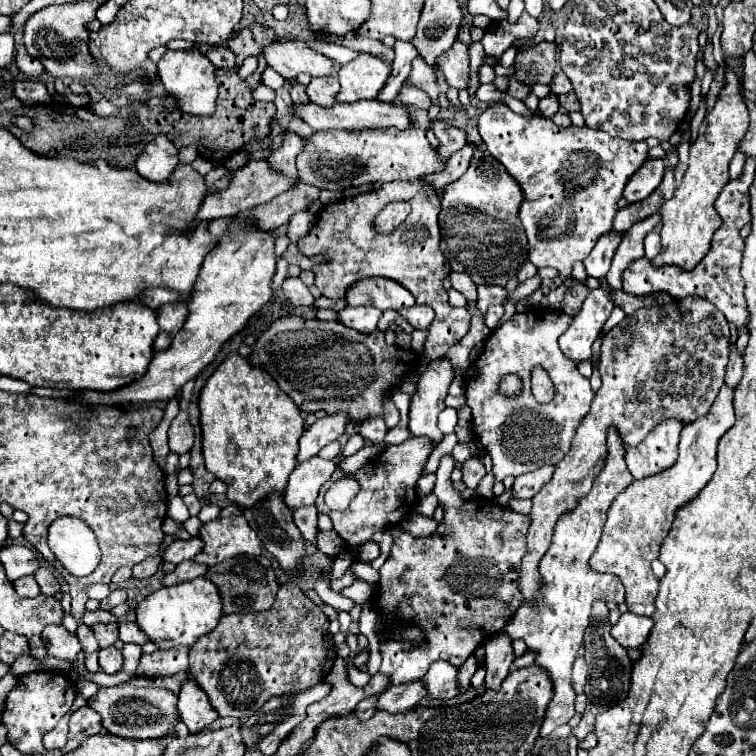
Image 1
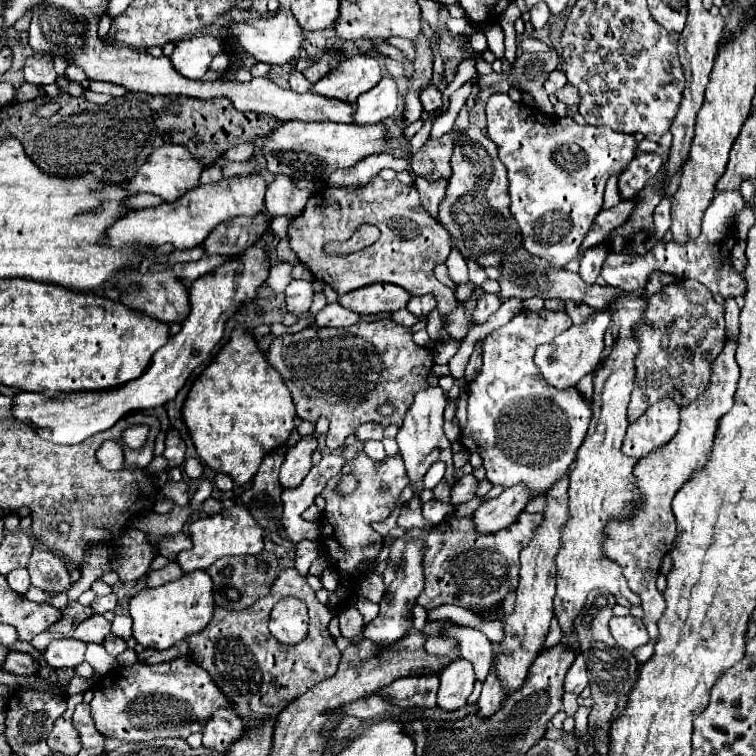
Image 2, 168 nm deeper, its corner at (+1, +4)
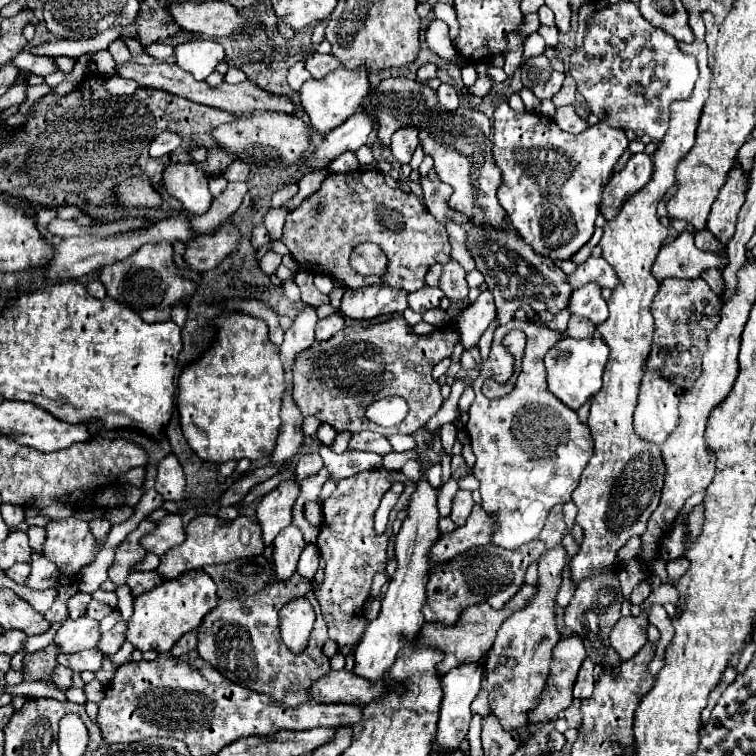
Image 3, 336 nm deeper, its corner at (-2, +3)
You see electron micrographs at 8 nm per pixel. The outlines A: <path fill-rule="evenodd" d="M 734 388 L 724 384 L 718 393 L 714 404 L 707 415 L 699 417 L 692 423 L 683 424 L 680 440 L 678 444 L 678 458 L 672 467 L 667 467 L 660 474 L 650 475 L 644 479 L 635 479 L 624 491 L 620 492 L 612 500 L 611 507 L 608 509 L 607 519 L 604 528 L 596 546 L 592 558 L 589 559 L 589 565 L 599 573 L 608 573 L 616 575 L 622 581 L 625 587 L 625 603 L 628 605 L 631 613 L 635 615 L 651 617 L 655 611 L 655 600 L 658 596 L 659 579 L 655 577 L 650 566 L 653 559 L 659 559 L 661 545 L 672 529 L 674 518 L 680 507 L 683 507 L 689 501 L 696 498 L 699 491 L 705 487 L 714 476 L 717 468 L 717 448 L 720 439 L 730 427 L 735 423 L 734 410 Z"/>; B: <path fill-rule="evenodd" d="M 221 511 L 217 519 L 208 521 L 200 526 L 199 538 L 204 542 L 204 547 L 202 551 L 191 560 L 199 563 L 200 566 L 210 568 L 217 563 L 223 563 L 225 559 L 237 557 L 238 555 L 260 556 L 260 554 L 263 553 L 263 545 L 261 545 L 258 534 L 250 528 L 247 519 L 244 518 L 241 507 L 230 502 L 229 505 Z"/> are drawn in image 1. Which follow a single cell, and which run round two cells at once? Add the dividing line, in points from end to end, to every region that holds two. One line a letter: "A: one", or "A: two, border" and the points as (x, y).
A: one
B: one

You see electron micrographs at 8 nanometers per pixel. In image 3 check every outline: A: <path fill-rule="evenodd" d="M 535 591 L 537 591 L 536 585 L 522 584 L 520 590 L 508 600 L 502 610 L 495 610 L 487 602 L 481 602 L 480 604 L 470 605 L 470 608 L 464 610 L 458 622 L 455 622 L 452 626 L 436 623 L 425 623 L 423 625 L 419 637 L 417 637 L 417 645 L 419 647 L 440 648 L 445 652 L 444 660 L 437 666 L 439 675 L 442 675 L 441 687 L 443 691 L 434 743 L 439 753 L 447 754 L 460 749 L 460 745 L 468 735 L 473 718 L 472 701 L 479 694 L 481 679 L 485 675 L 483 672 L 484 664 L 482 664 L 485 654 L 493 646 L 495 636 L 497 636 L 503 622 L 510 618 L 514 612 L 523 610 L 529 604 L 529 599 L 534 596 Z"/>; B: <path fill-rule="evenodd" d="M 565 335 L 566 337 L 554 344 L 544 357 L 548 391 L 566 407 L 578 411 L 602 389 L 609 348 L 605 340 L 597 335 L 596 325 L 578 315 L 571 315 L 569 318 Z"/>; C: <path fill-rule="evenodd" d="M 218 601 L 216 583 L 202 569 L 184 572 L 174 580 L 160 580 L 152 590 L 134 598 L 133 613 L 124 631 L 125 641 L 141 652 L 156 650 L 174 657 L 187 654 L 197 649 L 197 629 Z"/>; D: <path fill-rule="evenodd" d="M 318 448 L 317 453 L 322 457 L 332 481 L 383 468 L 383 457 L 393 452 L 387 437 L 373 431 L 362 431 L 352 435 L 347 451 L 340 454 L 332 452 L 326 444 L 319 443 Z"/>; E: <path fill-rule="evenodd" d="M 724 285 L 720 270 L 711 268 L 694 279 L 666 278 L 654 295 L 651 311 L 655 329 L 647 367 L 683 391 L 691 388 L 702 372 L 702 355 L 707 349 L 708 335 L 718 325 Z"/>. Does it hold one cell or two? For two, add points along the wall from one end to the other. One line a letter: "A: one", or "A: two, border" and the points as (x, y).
A: two, border (481, 663), (462, 663), (442, 675)
B: two, border (596, 335), (583, 338), (566, 336)
C: two, border (196, 631), (187, 631), (169, 650), (170, 652)
D: two, border (347, 451), (370, 451), (383, 456)
E: two, border (700, 277), (709, 287), (720, 297)

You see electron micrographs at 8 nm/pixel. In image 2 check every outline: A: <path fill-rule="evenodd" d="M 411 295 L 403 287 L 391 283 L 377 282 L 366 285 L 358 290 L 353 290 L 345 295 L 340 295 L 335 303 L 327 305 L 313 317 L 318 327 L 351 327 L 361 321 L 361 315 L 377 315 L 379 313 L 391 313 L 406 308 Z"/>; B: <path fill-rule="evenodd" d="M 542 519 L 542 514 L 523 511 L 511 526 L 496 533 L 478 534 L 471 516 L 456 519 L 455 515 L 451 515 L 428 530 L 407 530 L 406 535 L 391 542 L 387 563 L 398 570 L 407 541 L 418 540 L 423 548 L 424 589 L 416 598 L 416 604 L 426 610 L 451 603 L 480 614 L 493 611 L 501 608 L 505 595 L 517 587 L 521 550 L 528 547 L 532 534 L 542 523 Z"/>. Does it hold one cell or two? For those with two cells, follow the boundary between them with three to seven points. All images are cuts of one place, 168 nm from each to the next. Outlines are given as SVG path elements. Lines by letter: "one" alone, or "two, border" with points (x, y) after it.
A: two, border (335, 302), (348, 308), (361, 314)
B: one

